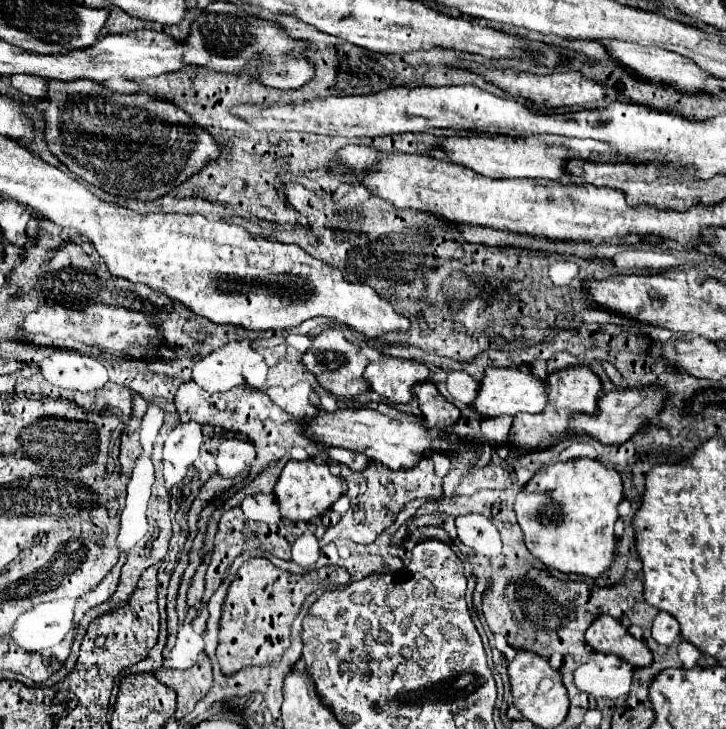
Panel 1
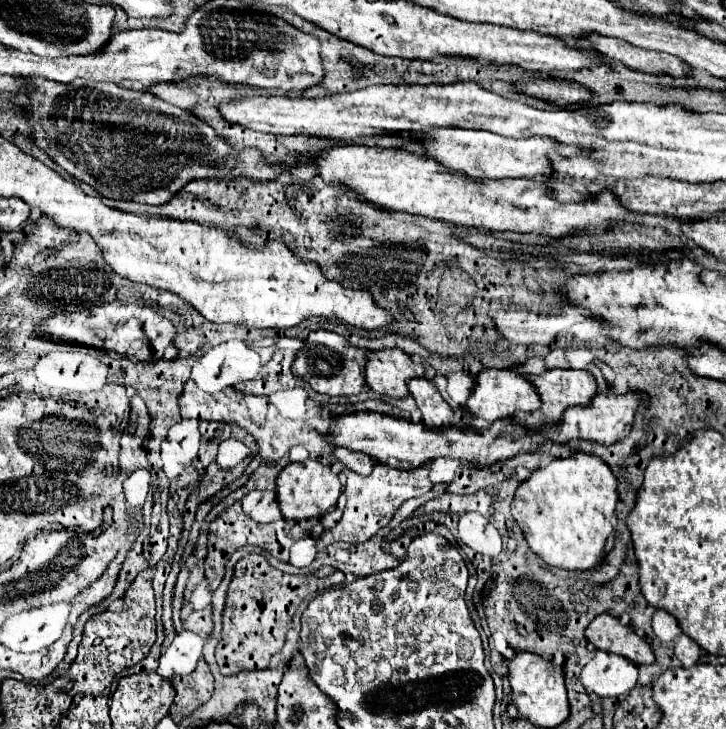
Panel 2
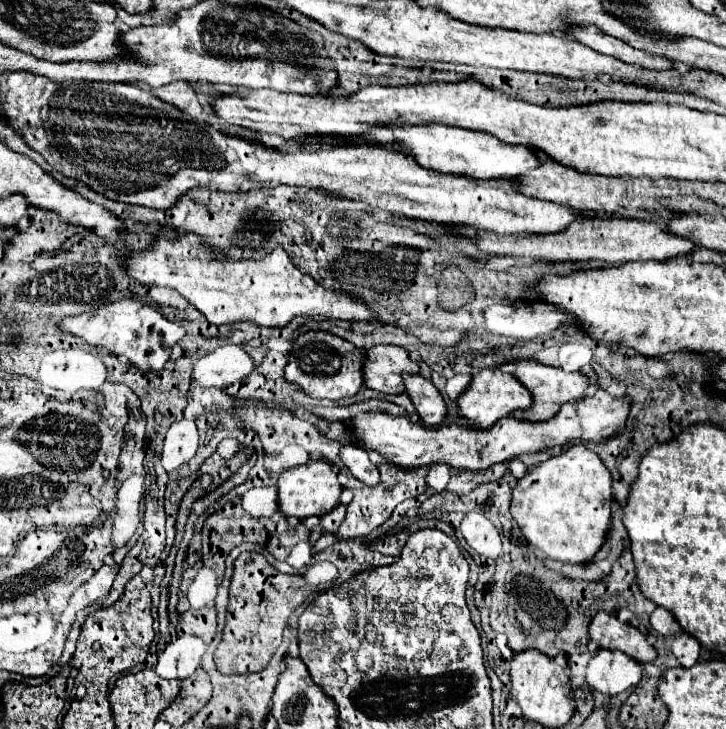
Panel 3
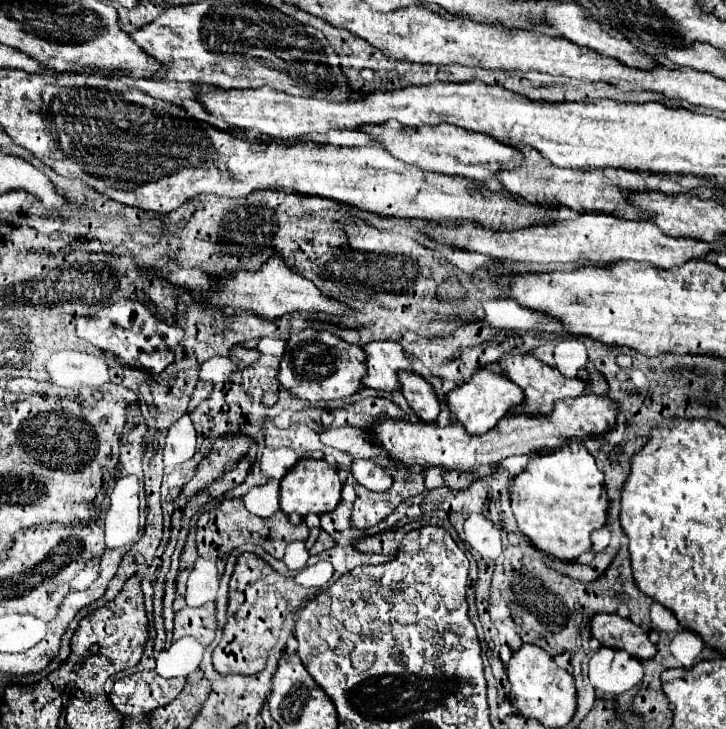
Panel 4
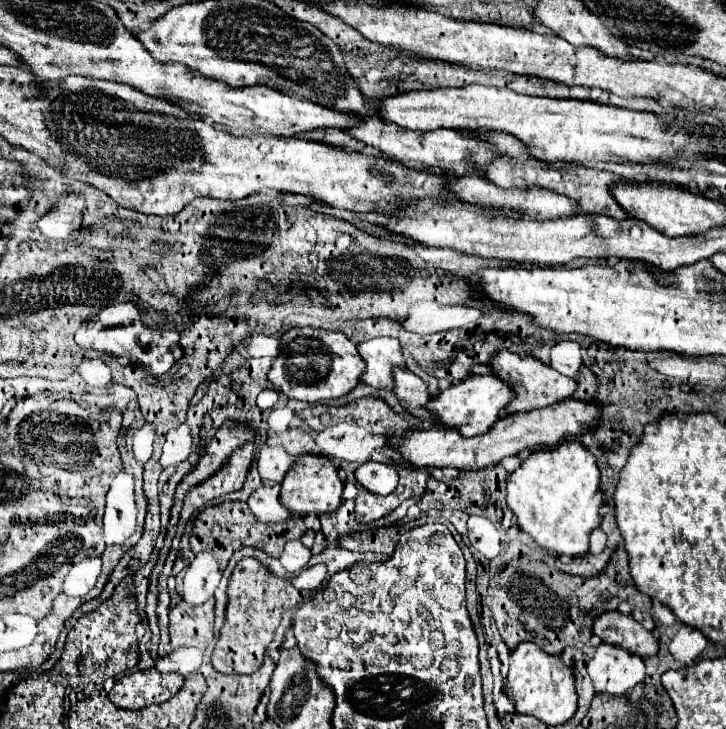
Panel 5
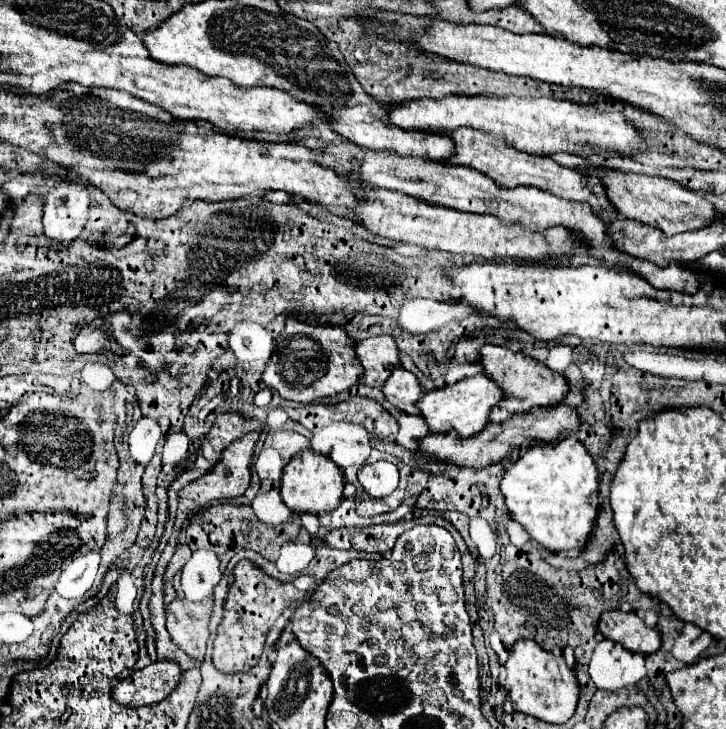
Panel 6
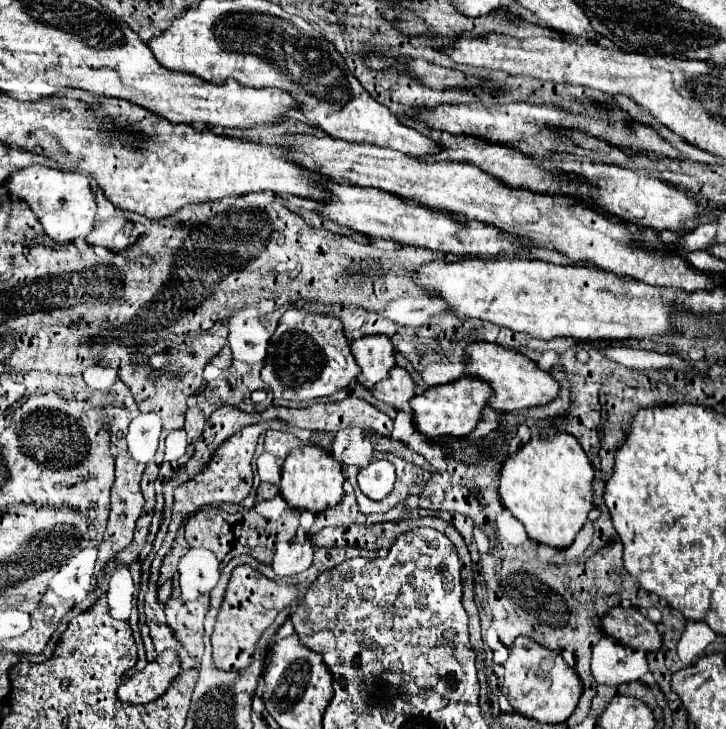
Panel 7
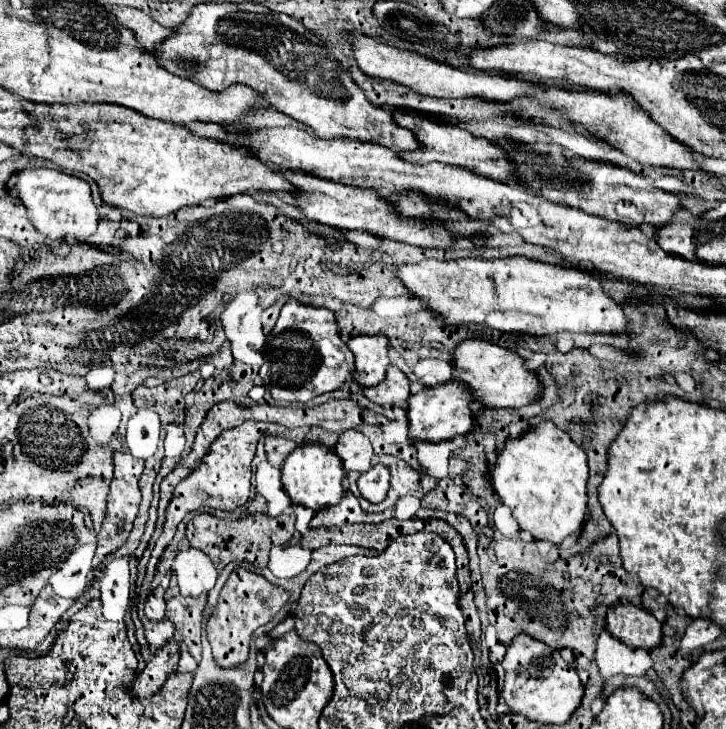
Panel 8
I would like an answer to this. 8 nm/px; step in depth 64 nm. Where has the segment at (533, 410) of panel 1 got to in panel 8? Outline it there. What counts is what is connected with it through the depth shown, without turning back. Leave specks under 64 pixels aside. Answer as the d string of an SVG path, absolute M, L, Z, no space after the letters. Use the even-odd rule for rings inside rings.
M450 380L446 384L424 388L418 394L412 394L408 398L408 436L412 440L424 440L424 442L444 442L454 440L460 434L468 434L474 424L474 414L470 410L472 394L462 384Z

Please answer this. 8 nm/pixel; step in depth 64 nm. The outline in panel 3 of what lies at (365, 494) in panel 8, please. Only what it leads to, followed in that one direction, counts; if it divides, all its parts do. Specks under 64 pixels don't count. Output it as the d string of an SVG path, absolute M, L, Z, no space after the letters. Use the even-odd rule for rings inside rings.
M342 448L340 458L348 466L348 470L352 472L352 476L356 476L366 486L380 484L378 466L368 460L368 454L362 448Z

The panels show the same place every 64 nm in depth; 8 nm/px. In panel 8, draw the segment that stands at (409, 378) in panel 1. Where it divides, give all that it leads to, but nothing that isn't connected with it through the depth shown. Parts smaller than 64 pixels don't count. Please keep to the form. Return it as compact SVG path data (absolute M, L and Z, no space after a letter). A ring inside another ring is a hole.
M352 336L348 348L354 352L354 380L360 386L376 386L384 380L390 364L386 336Z

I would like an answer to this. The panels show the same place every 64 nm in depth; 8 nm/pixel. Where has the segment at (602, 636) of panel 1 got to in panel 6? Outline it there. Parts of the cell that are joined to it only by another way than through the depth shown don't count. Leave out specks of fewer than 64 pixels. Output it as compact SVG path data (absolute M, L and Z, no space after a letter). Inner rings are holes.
M608 610L600 616L598 630L604 638L616 640L624 648L632 652L640 652L644 656L654 654L660 648L660 634L656 628L648 628L636 612L620 612Z

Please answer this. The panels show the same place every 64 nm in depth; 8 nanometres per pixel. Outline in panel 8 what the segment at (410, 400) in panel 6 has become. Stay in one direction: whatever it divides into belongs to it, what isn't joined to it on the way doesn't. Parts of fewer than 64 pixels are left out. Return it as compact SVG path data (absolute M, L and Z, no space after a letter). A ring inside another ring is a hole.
M388 366L386 370L386 378L372 388L362 388L364 396L380 406L400 406L406 408L408 406L408 396L410 396L410 382L406 378L406 374L396 368L396 366Z

